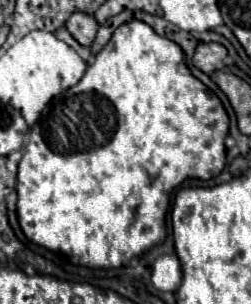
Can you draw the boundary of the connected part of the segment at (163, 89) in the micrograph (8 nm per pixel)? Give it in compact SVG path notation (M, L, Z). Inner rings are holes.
M129 21L115 29L109 43L99 51L93 65L87 67L83 79L67 89L65 93L57 95L41 113L41 119L31 127L27 145L23 149L23 157L19 161L17 173L17 217L25 237L41 245L49 251L57 251L67 255L73 263L91 267L91 269L111 269L127 265L133 257L149 251L151 247L159 245L165 239L165 213L175 187L179 187L185 179L213 179L225 167L225 137L229 131L229 117L219 101L219 97L209 91L199 79L191 75L185 65L183 51L177 43L157 35L147 23L143 21Z

